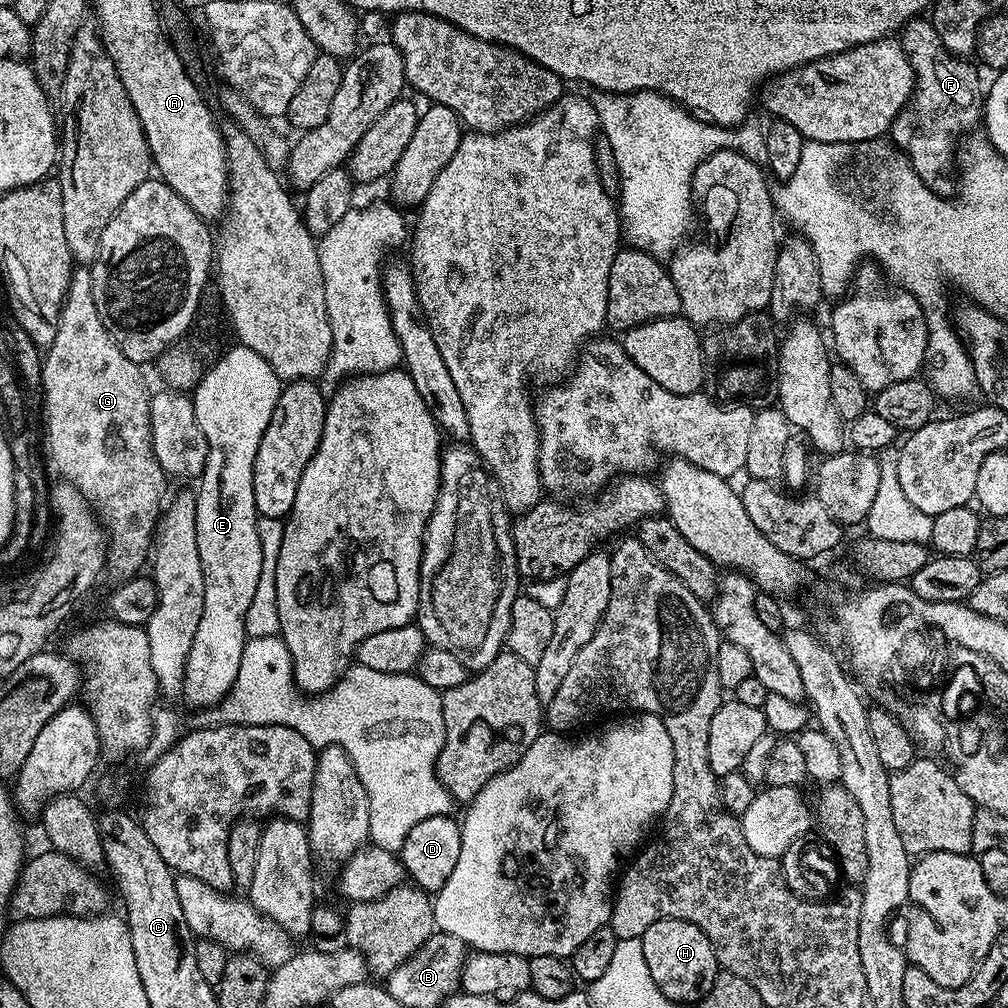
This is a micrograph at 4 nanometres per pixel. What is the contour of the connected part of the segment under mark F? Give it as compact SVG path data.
M917 18L910 21L909 24L905 24L898 39L904 47L904 53L910 58L910 66L916 75L916 88L912 92L908 104L892 123L890 140L893 140L904 151L901 152L903 159L907 160L908 165L914 170L914 174L918 174L921 182L932 192L948 198L958 188L957 177L954 174L952 177L951 172L952 163L954 166L958 160L958 145L961 143L962 137L971 133L975 129L972 127L975 124L977 127L982 120L985 93L981 91L980 80L976 77L977 65L975 63L973 63L974 65L968 64L972 62L967 59L952 56L946 50L946 46L942 44L938 30L934 30L931 19L928 18Z

